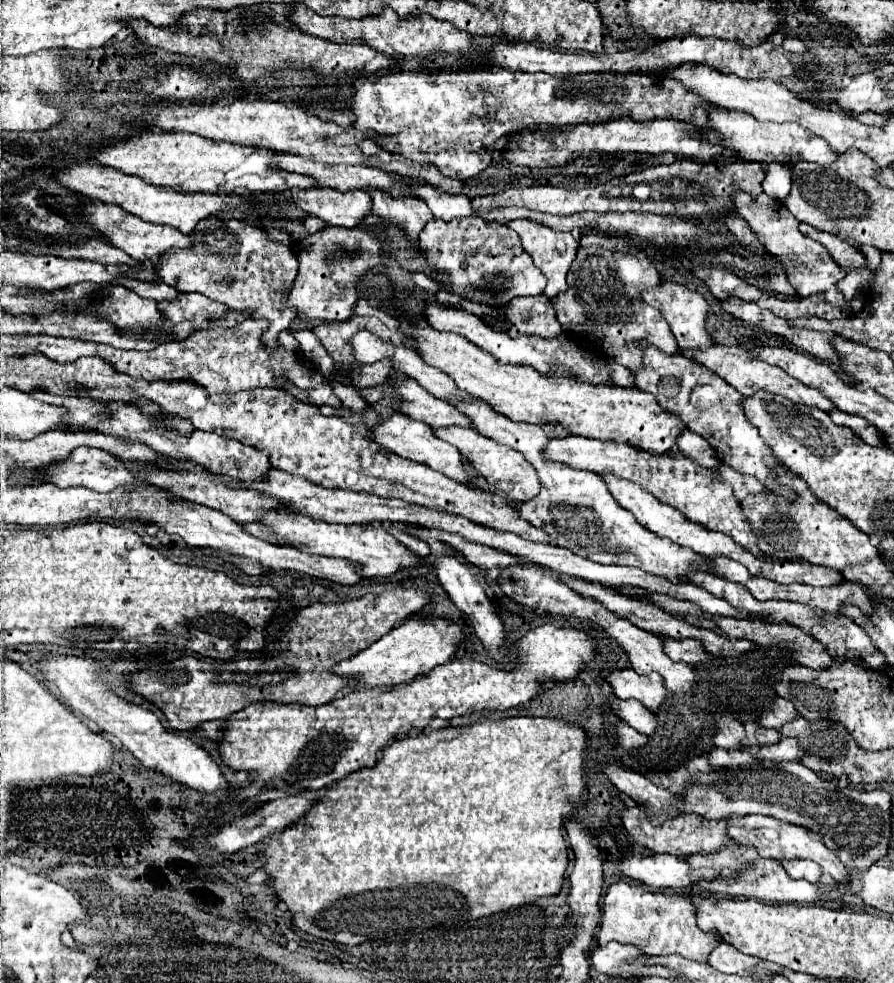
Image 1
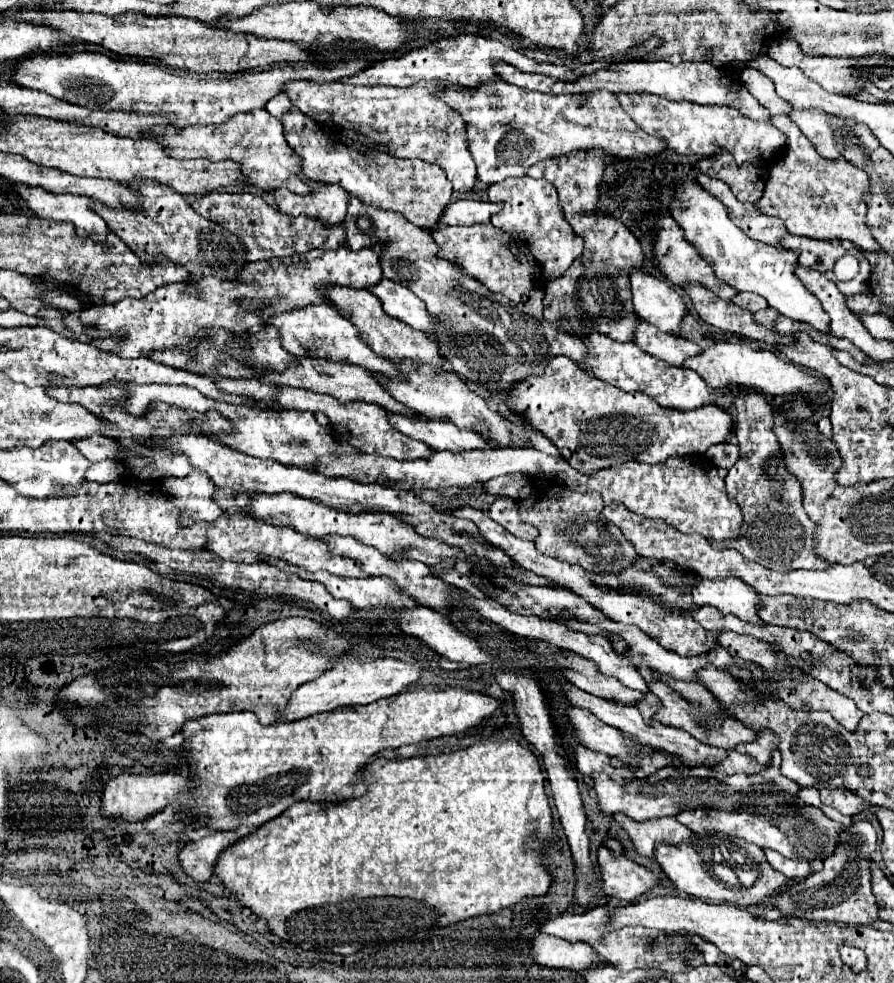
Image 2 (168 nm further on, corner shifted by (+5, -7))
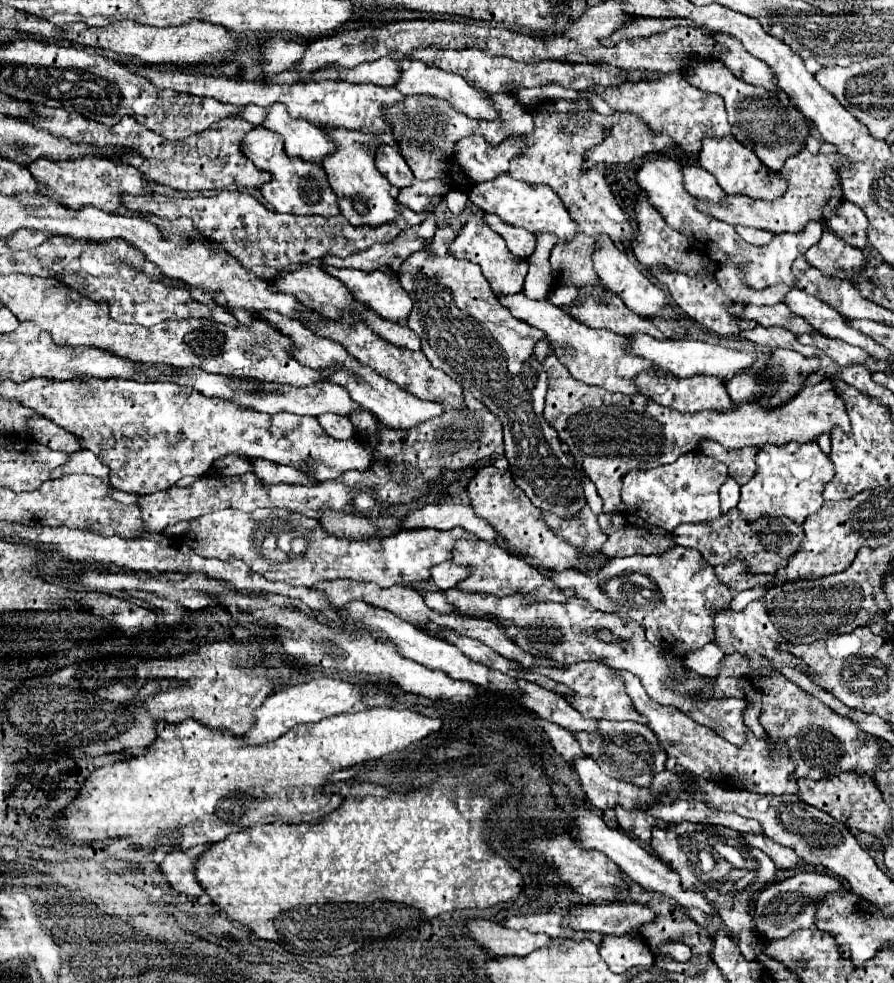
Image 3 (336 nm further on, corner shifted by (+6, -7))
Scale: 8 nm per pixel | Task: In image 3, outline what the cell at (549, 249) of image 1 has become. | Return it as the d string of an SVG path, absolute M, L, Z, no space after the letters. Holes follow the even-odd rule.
M502 174L498 176L498 180L490 180L486 184L476 184L474 190L470 190L468 198L482 212L496 214L504 222L518 228L526 228L528 232L554 232L558 238L570 240L578 230L578 224L572 222L562 200L548 186L526 184L526 182L510 178L508 174Z

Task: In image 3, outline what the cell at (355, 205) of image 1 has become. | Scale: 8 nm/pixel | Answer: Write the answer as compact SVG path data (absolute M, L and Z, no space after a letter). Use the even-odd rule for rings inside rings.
M256 126L250 130L246 138L240 140L240 150L246 154L248 160L254 162L254 166L262 172L272 174L272 180L268 184L260 186L262 196L266 198L268 204L274 206L276 212L282 214L320 214L320 216L336 216L340 214L338 210L338 198L334 196L326 172L318 168L318 164L306 164L306 160L294 160L286 156L282 136L276 132L270 132L264 126Z

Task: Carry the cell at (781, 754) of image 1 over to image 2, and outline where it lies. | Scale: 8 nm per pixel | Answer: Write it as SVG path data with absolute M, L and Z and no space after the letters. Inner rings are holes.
M759 732L759 738L753 744L739 744L739 748L735 748L735 750L751 756L759 764L767 764L767 762L771 762L773 750L777 750L777 748L779 748L779 740L775 740L775 736L771 736L771 732Z

